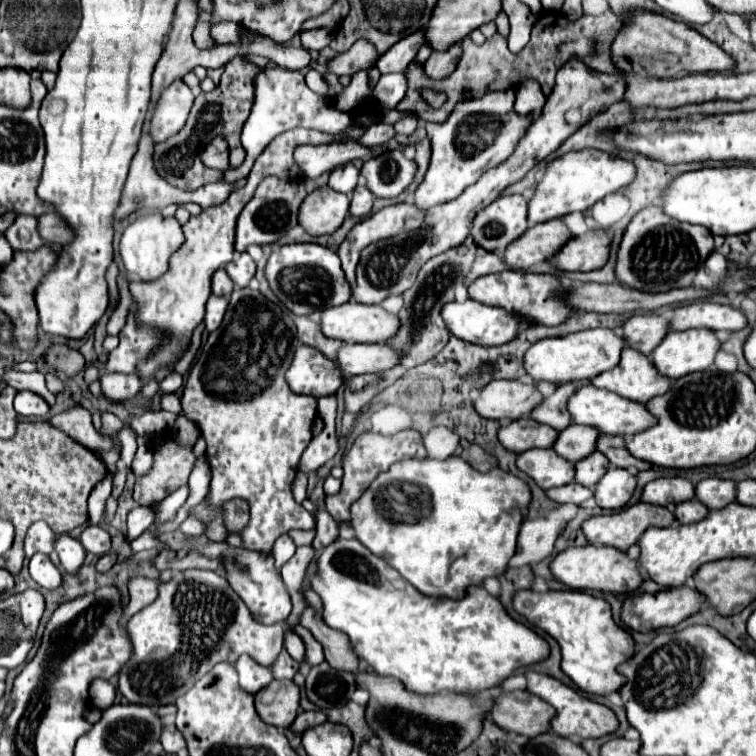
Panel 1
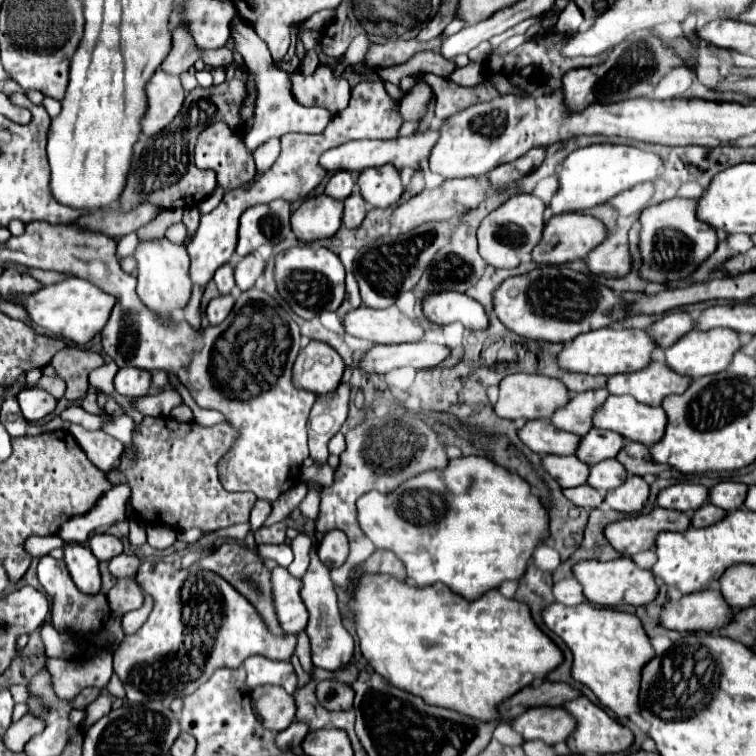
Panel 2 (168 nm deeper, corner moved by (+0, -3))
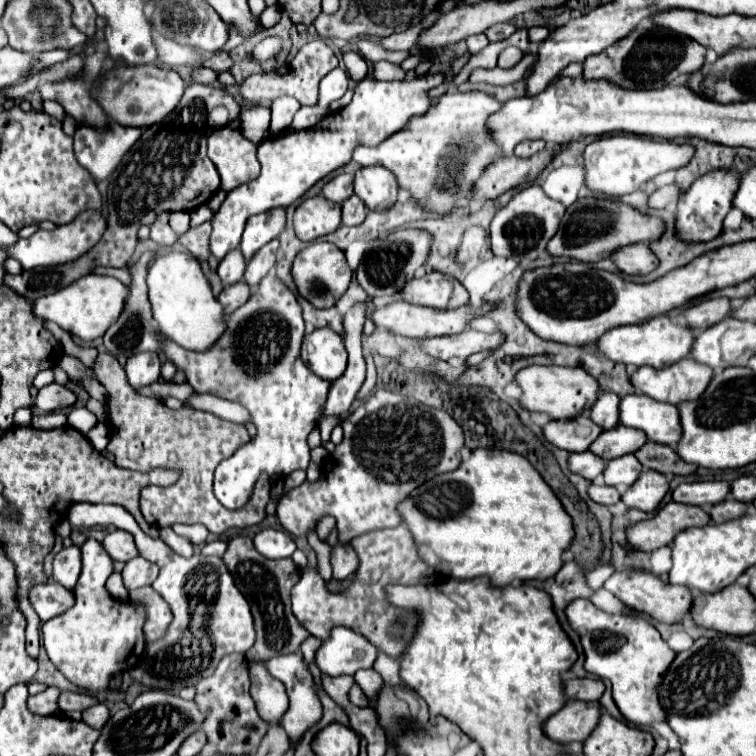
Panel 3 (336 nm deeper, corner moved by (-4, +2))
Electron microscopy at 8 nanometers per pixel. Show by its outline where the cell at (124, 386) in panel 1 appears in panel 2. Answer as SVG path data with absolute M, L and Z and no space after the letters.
M120 369L114 377L114 389L126 397L140 397L150 391L150 373L142 369Z

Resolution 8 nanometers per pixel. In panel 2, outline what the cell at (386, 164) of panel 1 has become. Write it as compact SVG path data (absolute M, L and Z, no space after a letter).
M394 165L368 167L358 175L358 187L364 197L374 207L390 207L398 203L404 183L400 171Z

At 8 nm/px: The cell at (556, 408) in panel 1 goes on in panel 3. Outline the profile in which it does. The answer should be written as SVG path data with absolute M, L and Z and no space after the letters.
M604 392L598 396L596 404L590 410L590 418L604 430L620 426L620 398L614 392Z

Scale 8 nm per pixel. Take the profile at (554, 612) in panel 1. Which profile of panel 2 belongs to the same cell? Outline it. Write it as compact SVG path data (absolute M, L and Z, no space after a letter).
M584 601L574 607L552 603L542 609L542 621L570 647L574 657L572 677L578 683L592 689L598 701L618 717L626 717L632 711L638 713L640 669L654 657L654 649L638 617Z

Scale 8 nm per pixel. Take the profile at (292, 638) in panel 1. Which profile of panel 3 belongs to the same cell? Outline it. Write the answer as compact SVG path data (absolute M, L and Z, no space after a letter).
M370 668L370 670L356 672L356 684L364 690L368 700L372 700L372 696L376 696L376 692L380 692L380 684L384 684L384 680L380 678L380 674L376 670Z

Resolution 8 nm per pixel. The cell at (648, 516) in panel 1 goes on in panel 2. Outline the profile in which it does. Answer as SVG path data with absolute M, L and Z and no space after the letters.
M654 507L650 513L638 513L604 527L604 537L622 555L634 555L654 547L660 531L686 531L690 517L682 511Z

